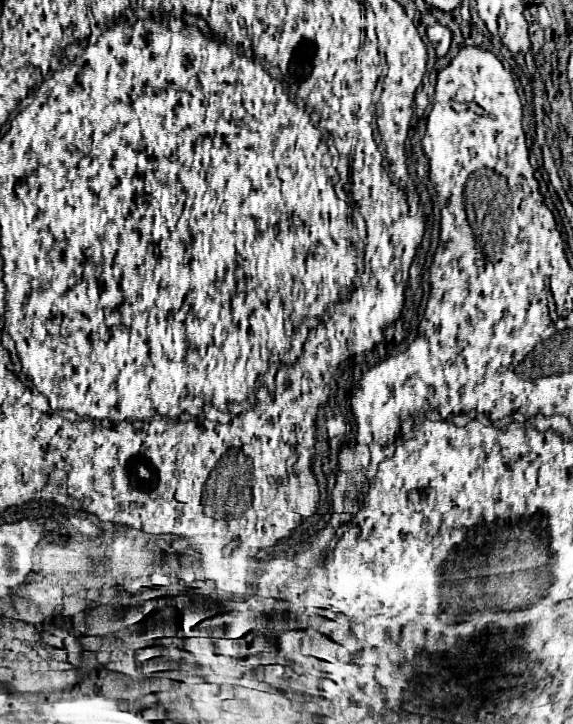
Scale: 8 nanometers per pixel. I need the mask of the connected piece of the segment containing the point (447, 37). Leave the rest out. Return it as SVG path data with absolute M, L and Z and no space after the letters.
M434 23L428 27L428 39L430 43L434 45L436 49L436 55L438 57L444 57L448 53L448 47L450 47L450 41L452 41L452 33L448 27L440 25L440 23Z

